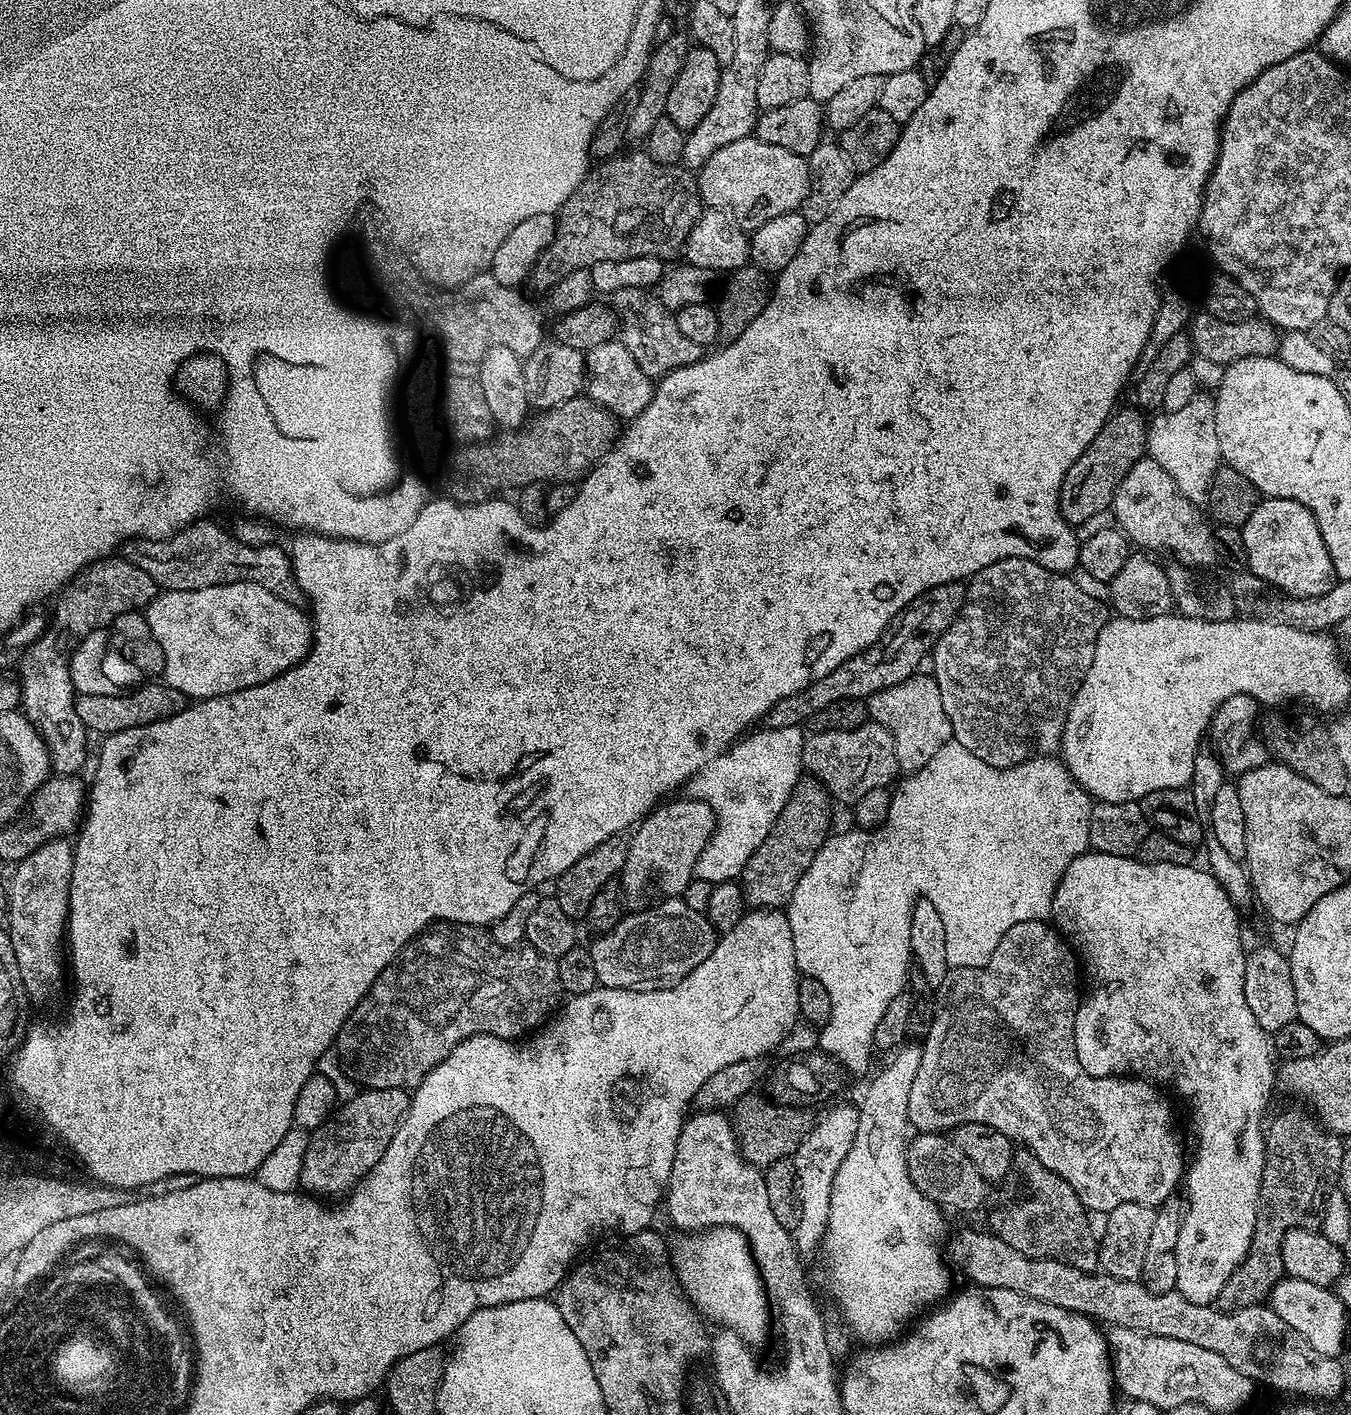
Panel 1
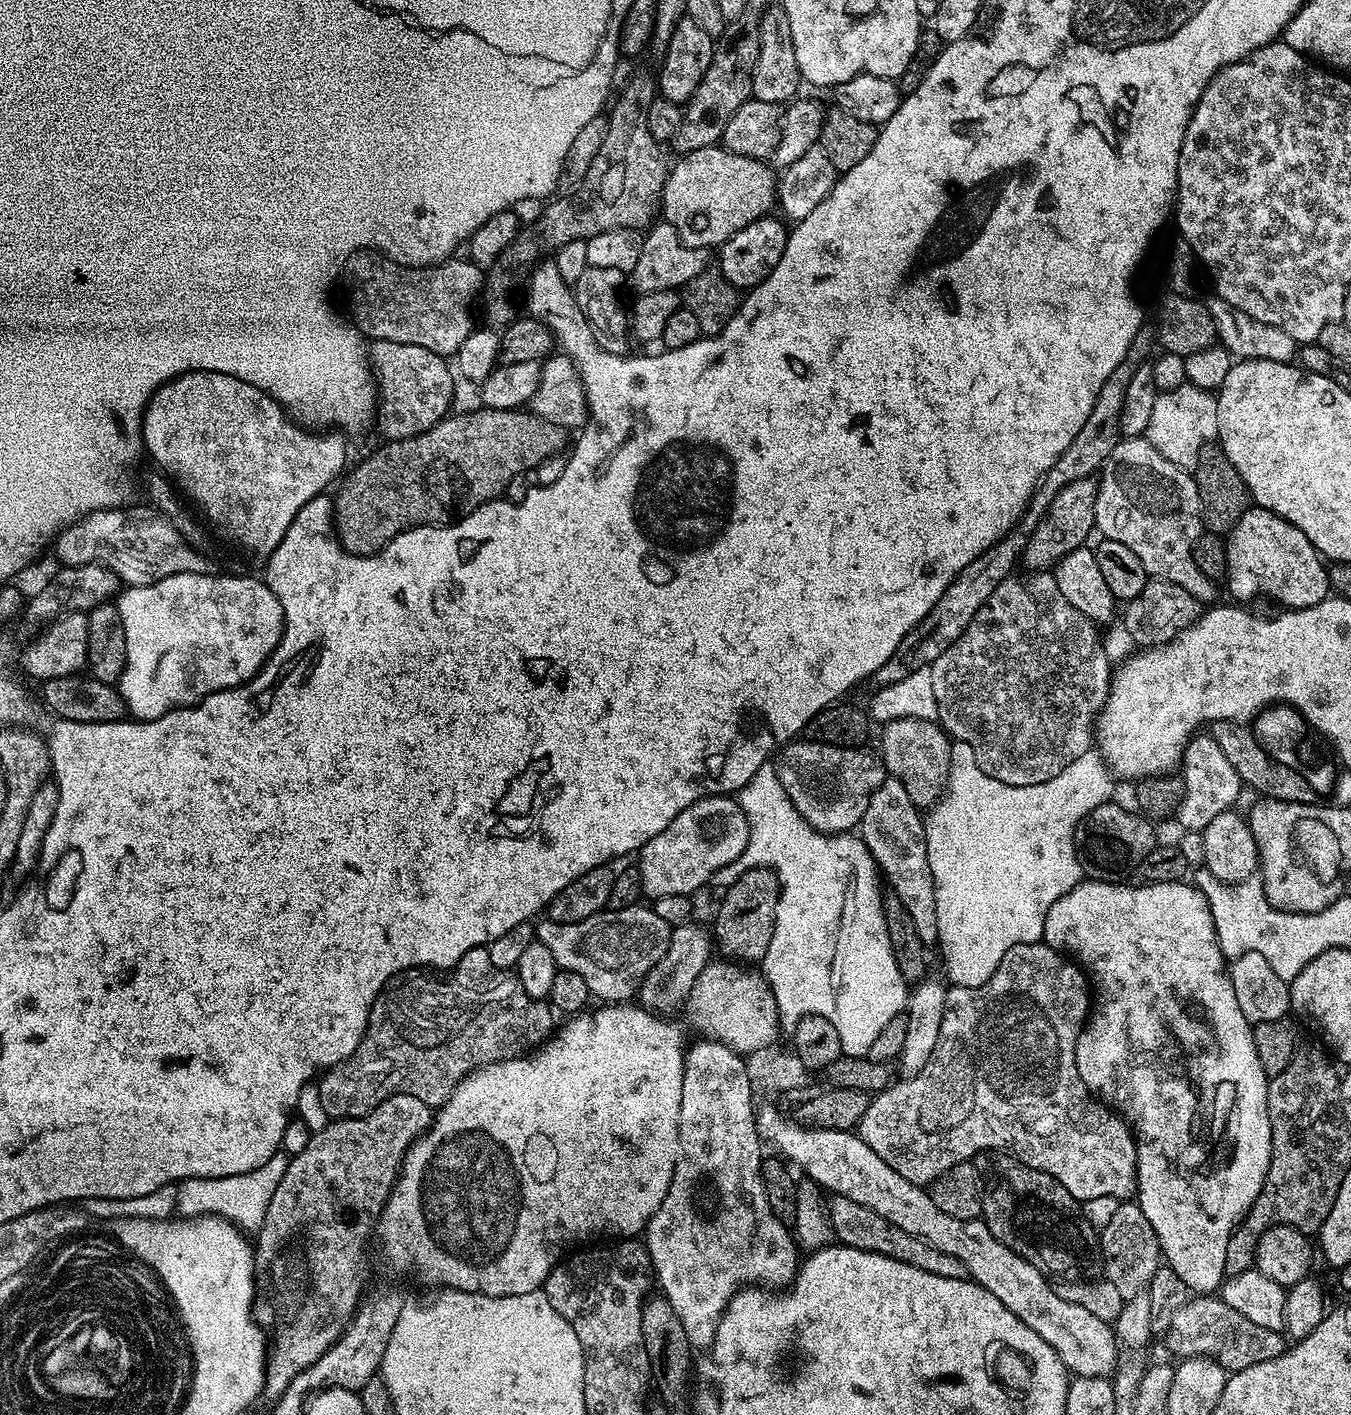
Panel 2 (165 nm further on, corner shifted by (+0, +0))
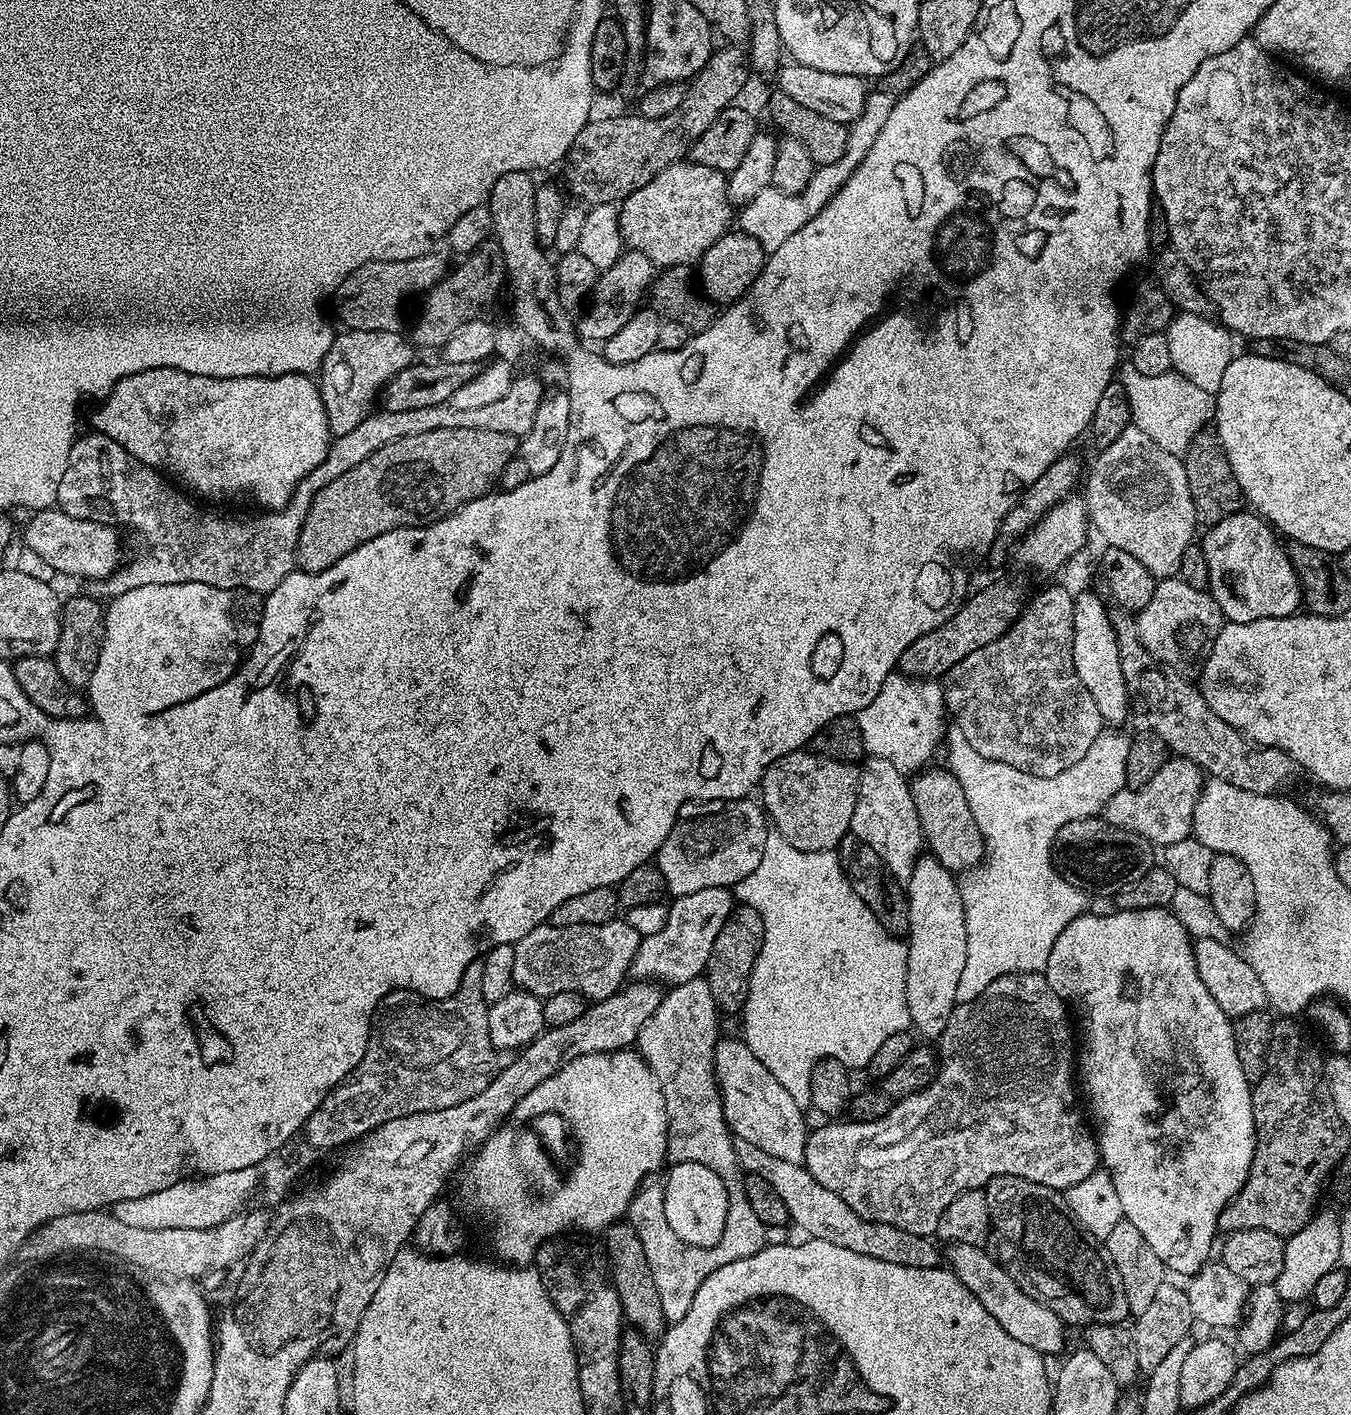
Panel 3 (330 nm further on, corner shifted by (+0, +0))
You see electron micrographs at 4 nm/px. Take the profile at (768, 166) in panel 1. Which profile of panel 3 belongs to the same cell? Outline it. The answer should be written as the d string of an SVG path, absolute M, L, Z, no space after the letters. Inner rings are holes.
M681 162L679 164L671 164L666 166L666 170L662 170L662 174L658 174L654 178L650 178L650 182L646 182L646 186L642 186L638 190L634 190L634 194L630 194L619 205L620 209L620 232L624 236L625 245L633 252L640 252L646 258L650 258L653 264L661 269L673 268L679 264L695 265L704 256L706 250L710 250L710 246L714 246L714 242L718 242L718 238L722 238L725 232L729 231L731 222L734 220L734 205L728 196L728 178L725 173L714 170L710 166L702 166L701 164L693 164L691 162Z

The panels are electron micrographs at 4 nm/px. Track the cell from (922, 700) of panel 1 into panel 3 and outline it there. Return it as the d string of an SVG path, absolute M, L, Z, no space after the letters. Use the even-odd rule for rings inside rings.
M925 767L910 780L920 831L924 833L927 851L942 862L946 870L960 874L983 861L984 839L978 830L978 822L974 822L974 814L970 814L970 802L966 802L966 790L962 790L958 776L947 767L932 767Z

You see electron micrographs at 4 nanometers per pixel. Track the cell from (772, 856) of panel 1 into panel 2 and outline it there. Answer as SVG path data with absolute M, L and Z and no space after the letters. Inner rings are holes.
M748 868L741 871L736 881L723 893L720 909L716 912L716 925L710 932L718 945L721 957L732 962L763 961L770 946L770 938L776 925L776 911L780 901L780 881L771 868Z

